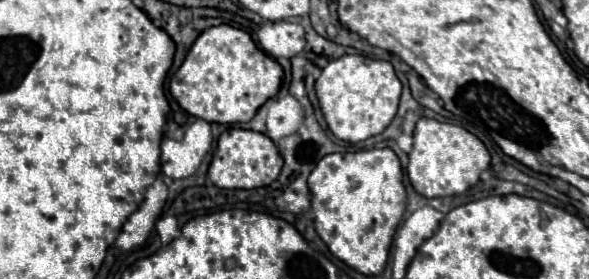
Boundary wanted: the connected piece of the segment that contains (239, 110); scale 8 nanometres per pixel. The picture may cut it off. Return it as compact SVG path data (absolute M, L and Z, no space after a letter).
M233 26L207 28L193 42L185 62L173 74L169 92L189 114L217 124L243 124L279 92L283 68L277 60L257 48L253 38Z

